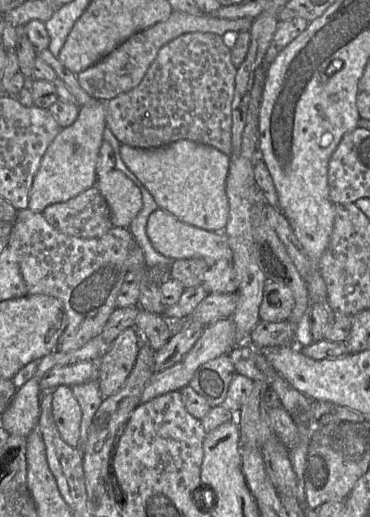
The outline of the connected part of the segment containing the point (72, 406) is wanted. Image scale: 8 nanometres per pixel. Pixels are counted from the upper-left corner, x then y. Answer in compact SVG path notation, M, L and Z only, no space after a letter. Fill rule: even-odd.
M60 385L51 391L52 415L60 436L72 447L80 447L82 411L72 389Z

